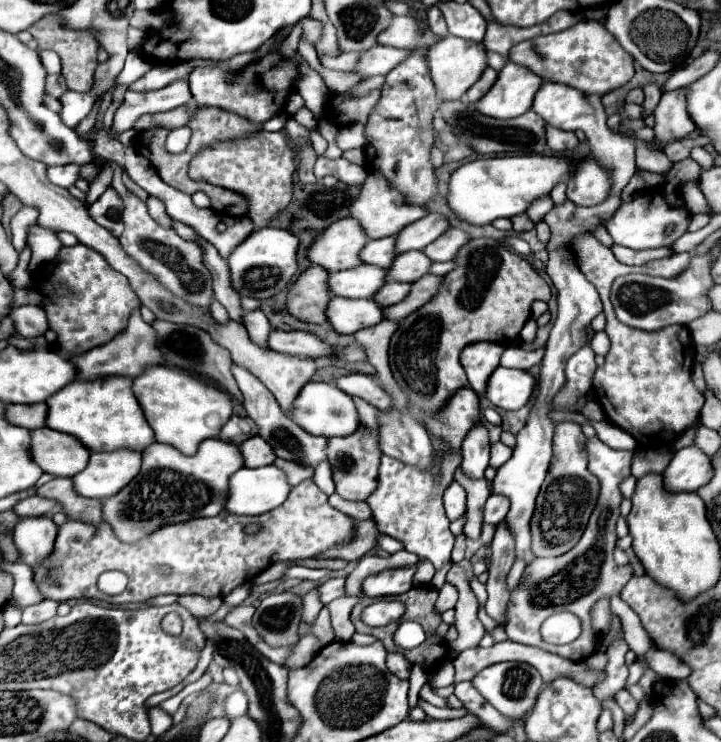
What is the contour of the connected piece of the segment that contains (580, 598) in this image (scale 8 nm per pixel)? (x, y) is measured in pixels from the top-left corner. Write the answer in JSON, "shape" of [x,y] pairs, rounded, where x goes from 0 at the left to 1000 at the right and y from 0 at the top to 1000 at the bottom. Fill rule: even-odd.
{"shape":[[[817,590],[814,593],[814,612],[817,612],[817,636],[831,644],[834,660],[828,671],[828,682],[820,693],[820,709],[814,706],[814,714],[809,725],[800,730],[798,739],[792,739],[786,747],[773,749],[773,752],[745,752],[739,755],[725,774],[725,782],[720,784],[717,792],[709,795],[709,809],[700,825],[700,852],[706,863],[720,865],[720,868],[734,868],[753,873],[759,879],[770,879],[775,884],[786,884],[792,889],[811,889],[822,879],[822,868],[828,854],[820,846],[817,836],[817,822],[820,817],[834,806],[834,803],[853,803],[861,798],[861,792],[870,787],[870,782],[878,776],[872,763],[853,765],[850,757],[850,739],[856,730],[853,720],[853,704],[859,698],[859,682],[864,674],[864,666],[859,660],[859,652],[875,642],[875,620],[878,609],[853,609],[845,601],[839,601],[831,590]],[[770,825],[792,825],[803,830],[806,836],[806,857],[781,871],[767,871],[753,865],[750,860],[750,841]]]}

